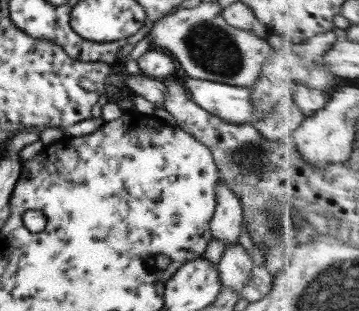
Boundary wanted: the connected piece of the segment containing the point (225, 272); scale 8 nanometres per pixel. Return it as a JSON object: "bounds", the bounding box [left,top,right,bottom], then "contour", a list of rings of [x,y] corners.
{"bounds":[216,243,255,294],"contour":[[[232,243],[230,247],[225,248],[216,264],[222,287],[228,287],[240,294],[242,288],[248,284],[255,266],[246,250],[240,244]]]}

